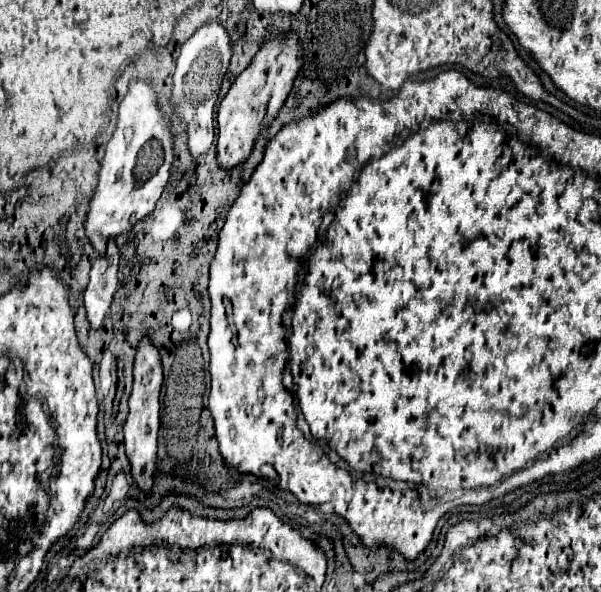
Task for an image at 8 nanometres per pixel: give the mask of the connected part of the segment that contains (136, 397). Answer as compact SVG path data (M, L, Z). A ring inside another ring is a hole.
M146 334L136 350L136 362L134 362L134 386L128 400L130 414L124 424L124 444L126 444L126 456L132 464L132 476L136 484L150 492L152 476L156 468L156 436L160 428L160 388L162 388L162 360L160 360L160 348L154 344L154 340Z

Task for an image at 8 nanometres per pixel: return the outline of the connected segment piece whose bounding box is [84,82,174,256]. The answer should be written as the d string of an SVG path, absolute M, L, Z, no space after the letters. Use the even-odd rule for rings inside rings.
M132 82L128 96L120 102L120 114L118 114L118 124L114 130L114 136L106 144L106 154L100 164L98 172L98 182L92 194L92 200L88 204L88 212L84 218L84 230L94 246L96 256L104 256L110 238L118 238L124 232L130 232L140 220L148 218L156 202L162 196L162 190L168 182L168 170L172 164L172 134L168 132L168 124L164 124L164 118L156 106L154 92L148 84L144 82ZM150 140L158 140L164 148L164 164L158 168L154 176L150 176L146 182L138 184L134 176L134 166L138 152L148 144Z

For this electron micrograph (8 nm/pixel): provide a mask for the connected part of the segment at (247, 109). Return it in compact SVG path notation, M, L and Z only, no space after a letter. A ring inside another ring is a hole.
M292 32L280 42L268 40L262 46L262 50L256 54L254 62L234 80L218 112L216 162L222 170L236 168L238 164L248 160L248 156L254 152L254 144L258 136L264 134L268 126L272 126L280 108L284 106L300 66L302 66L302 46L298 34Z

